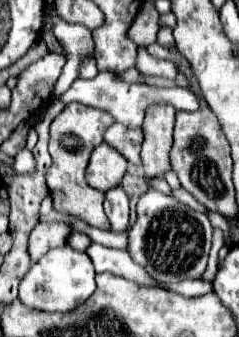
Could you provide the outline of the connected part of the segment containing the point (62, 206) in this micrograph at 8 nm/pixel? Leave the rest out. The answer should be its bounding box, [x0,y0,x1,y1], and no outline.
[47,103,115,231]

